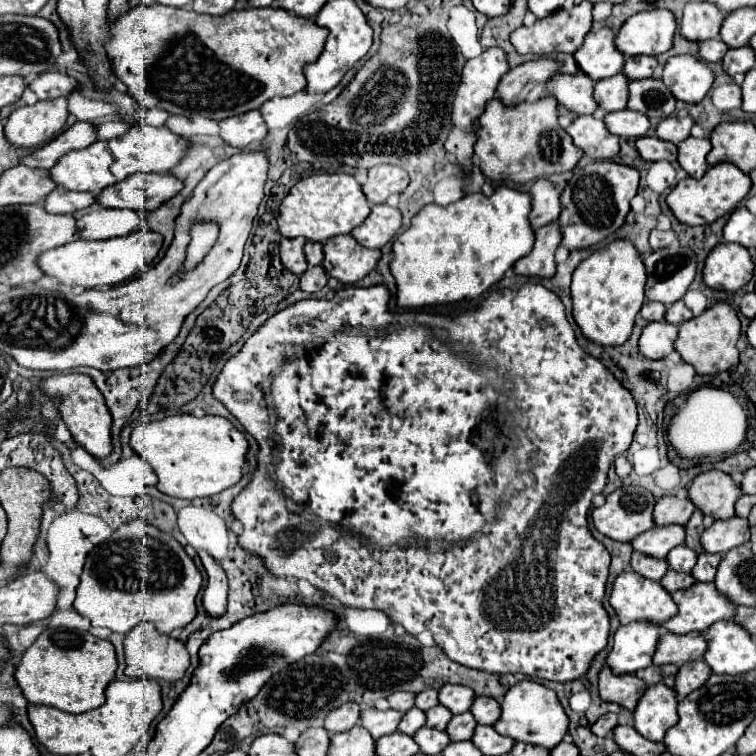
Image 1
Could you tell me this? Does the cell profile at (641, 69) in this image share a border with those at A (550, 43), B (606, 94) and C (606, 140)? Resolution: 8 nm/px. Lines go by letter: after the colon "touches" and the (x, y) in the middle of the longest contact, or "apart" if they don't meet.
A: apart
B: touches (625, 76)
C: apart

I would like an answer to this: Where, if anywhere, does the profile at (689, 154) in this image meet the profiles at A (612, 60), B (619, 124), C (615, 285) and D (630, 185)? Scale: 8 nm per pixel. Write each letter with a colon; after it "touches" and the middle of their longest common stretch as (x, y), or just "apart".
A: apart
B: apart
C: apart
D: apart

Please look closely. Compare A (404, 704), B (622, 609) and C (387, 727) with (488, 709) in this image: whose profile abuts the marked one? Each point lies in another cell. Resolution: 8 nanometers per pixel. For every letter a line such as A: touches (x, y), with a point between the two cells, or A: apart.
A: apart
B: apart
C: apart

